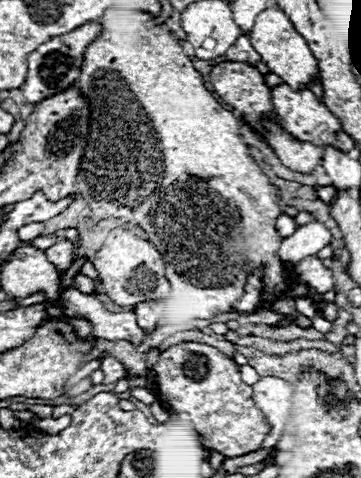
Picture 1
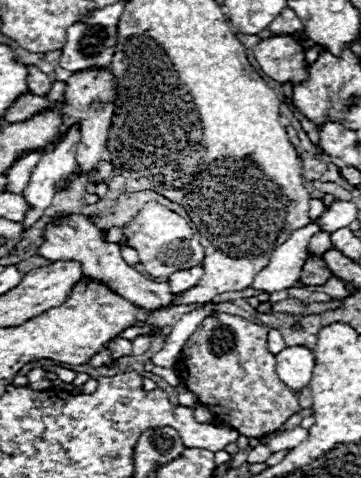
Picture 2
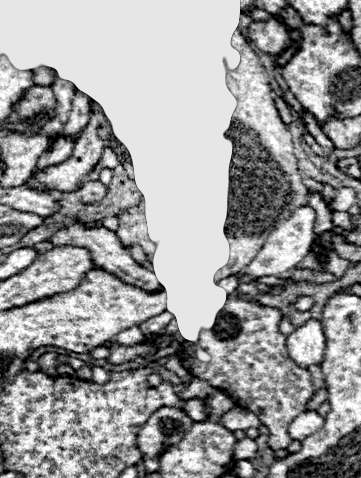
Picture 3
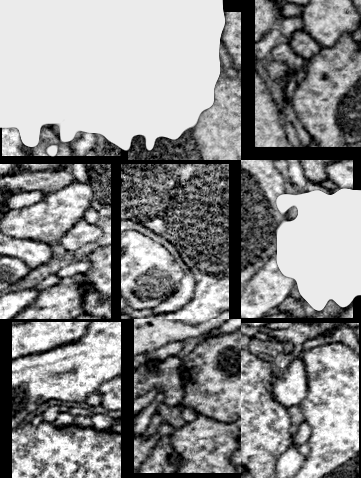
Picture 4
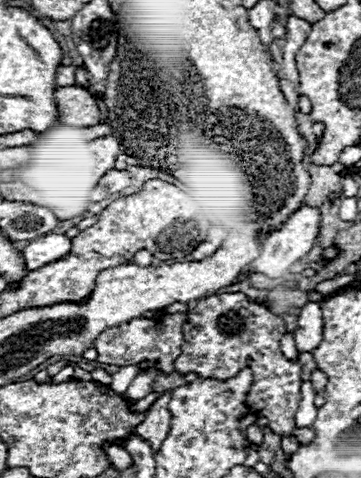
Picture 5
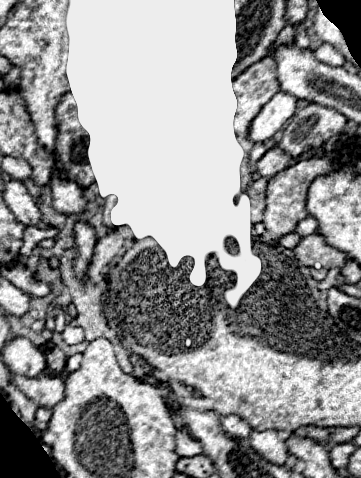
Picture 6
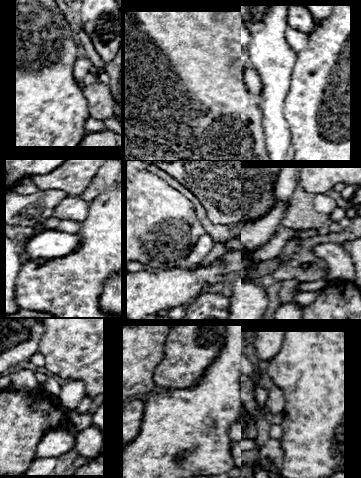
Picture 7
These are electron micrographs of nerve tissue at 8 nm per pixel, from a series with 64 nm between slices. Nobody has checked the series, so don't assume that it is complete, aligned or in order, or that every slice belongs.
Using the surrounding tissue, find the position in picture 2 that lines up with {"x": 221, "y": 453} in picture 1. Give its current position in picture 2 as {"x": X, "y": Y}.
{"x": 244, "y": 428}

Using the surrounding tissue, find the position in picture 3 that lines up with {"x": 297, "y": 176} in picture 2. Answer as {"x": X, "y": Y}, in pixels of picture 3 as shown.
{"x": 294, "y": 161}

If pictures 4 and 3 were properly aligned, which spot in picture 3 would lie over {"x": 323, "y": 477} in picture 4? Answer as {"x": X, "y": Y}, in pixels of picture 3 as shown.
{"x": 342, "y": 437}

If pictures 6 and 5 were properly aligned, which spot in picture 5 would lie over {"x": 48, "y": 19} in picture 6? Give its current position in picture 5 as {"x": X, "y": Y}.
{"x": 192, "y": 447}

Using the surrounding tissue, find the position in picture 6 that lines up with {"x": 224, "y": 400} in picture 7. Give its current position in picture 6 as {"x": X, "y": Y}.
{"x": 36, "y": 103}

